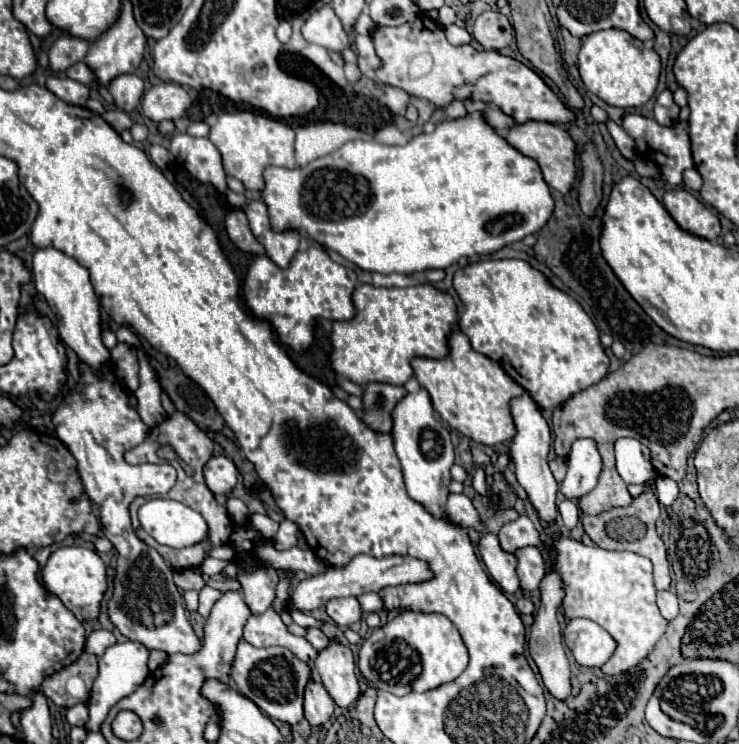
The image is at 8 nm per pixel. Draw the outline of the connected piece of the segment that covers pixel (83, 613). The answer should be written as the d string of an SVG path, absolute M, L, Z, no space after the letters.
M81 546L57 548L49 556L43 568L43 582L45 582L45 588L51 594L59 596L61 602L71 612L75 612L79 620L95 620L99 616L99 604L107 590L107 576L105 576L105 564L95 550L87 550Z

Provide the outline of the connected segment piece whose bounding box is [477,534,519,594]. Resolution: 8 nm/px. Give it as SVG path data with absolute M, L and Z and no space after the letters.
M483 534L477 542L477 550L491 574L491 578L499 584L505 594L513 594L519 590L519 578L515 572L515 556L505 554L499 546L495 534Z

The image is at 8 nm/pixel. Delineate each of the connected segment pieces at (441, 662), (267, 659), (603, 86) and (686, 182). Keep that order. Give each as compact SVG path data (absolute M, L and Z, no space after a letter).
M403 610L363 640L357 666L369 686L387 690L395 696L405 696L455 680L467 668L467 660L467 648L447 616Z
M241 640L231 664L231 682L235 682L239 692L251 698L269 718L287 722L291 726L303 720L303 690L309 678L311 668L293 652L279 646L255 648L249 642Z
M599 30L583 38L579 52L579 74L589 92L597 94L609 106L639 108L657 90L661 62L655 52L645 52L641 40L625 30Z
M693 168L693 170L685 170L683 172L683 186L687 188L687 190L691 190L691 192L699 192L699 188L703 186L703 178L701 178L701 174Z

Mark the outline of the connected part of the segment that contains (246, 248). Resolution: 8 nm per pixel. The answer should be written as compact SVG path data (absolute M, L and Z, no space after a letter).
M229 210L225 224L227 224L229 238L235 242L237 248L241 248L243 252L251 252L251 254L265 252L265 248L257 242L257 238L249 230L249 222L247 222L247 216L243 210Z

